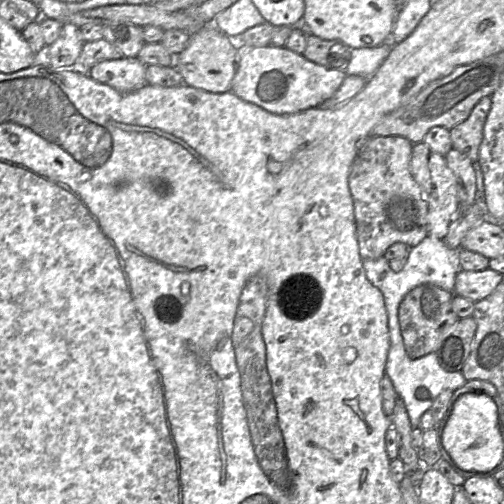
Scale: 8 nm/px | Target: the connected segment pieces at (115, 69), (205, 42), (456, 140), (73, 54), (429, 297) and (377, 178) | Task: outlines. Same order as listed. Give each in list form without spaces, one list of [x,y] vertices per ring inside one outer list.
[[[137,57],[99,62],[88,71],[88,75],[120,93],[131,93],[148,84],[146,65]]]
[[[206,25],[190,34],[187,47],[175,56],[173,67],[181,74],[182,84],[210,93],[229,92],[237,71],[237,43],[214,25]]]
[[[490,96],[482,97],[463,122],[450,129],[452,146],[465,154],[472,163],[478,161],[486,117],[492,105]]]
[[[64,22],[59,37],[48,46],[50,66],[53,68],[73,66],[81,54],[83,45],[80,28]]]
[[[424,284],[409,291],[398,309],[398,320],[405,350],[411,359],[436,352],[449,335],[451,327],[459,320],[453,311],[454,292],[446,291],[433,284]]]
[[[370,136],[352,164],[348,184],[363,260],[384,256],[387,248],[395,242],[414,247],[428,236],[428,205],[410,169],[412,148],[413,143],[402,136]]]

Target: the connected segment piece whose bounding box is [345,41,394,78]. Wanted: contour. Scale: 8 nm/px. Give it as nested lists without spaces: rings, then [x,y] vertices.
[[[388,41],[372,48],[353,48],[351,60],[345,69],[346,75],[369,78],[380,67],[393,45]]]

